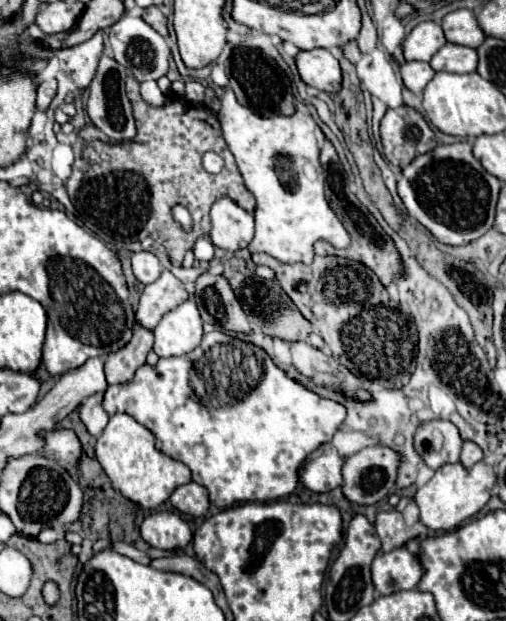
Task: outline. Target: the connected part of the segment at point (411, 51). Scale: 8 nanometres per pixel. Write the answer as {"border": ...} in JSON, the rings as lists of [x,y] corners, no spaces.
{"border":[[[433,21],[419,23],[403,43],[407,61],[431,61],[431,57],[447,43],[441,25]]]}

